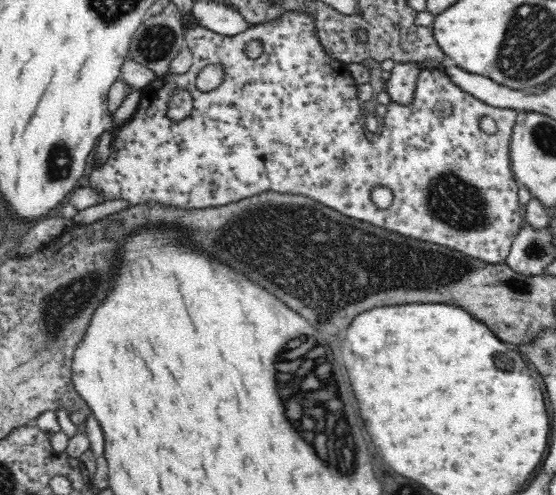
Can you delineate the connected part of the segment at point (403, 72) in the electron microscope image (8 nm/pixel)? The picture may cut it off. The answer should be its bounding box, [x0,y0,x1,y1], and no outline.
[383,62,422,106]

